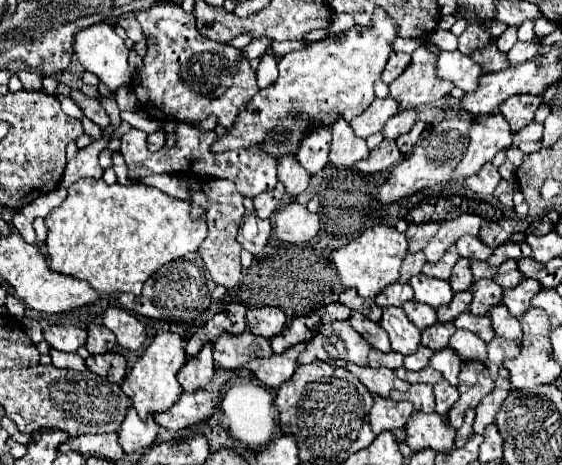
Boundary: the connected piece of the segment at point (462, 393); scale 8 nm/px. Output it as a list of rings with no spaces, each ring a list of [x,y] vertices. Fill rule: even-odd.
[[[471,360],[471,362],[463,362],[461,364],[461,372],[459,372],[459,402],[453,404],[453,408],[447,414],[447,420],[451,422],[451,426],[459,428],[463,424],[463,416],[465,410],[475,408],[481,398],[485,394],[489,394],[493,390],[495,382],[489,376],[489,370],[485,368],[483,362]]]

